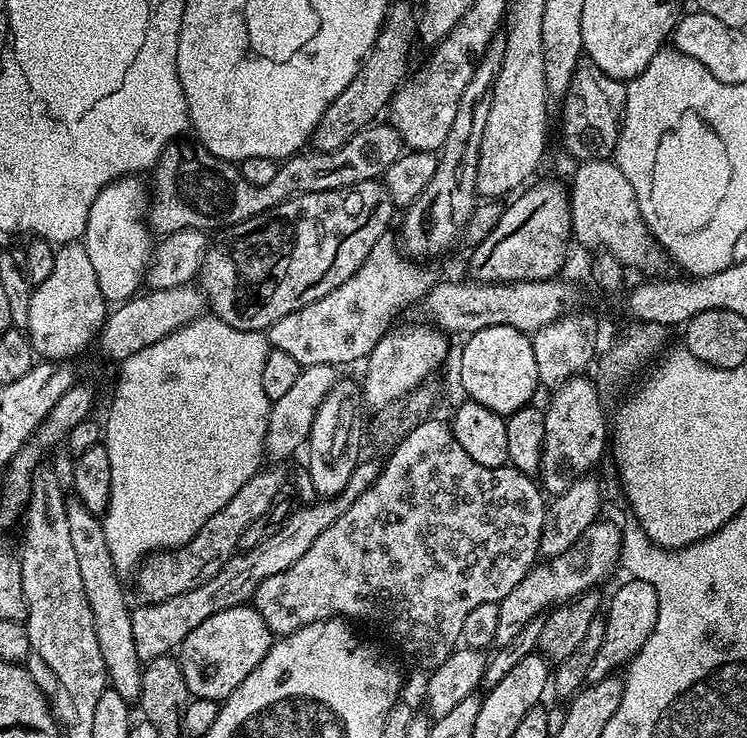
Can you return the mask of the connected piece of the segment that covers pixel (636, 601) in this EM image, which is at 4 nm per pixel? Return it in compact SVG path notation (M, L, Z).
M631 578L625 579L625 581L625 584L613 594L612 601L609 604L607 601L606 615L603 617L605 638L598 649L593 665L590 666L589 681L601 680L613 675L617 670L623 669L640 653L658 622L658 594L654 590L654 586L650 586L650 582Z

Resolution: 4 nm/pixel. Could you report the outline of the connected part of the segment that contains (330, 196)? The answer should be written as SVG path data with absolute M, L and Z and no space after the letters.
M363 180L349 188L292 196L262 214L233 223L227 229L229 232L209 247L200 267L198 287L204 293L211 315L226 322L226 326L234 326L234 330L264 332L278 318L286 318L286 314L318 302L318 298L342 286L366 262L366 254L374 250L374 242L389 231L392 212L394 205L383 183Z

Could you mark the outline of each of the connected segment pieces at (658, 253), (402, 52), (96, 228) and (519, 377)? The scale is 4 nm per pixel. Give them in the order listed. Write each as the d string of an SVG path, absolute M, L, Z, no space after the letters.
M609 158L606 160L585 160L575 165L576 173L572 176L572 184L570 183L570 199L572 202L572 235L575 243L580 243L584 248L592 248L591 250L603 250L614 254L614 258L618 258L620 263L624 265L625 269L632 270L637 268L640 272L652 272L648 274L656 274L660 267L666 261L666 253L663 248L657 244L655 238L652 236L651 230L646 226L646 222L642 218L642 214L638 210L638 202L634 194L634 186L630 186L630 182L626 182L626 174L622 174L622 170L616 165L615 159Z
M393 3L389 7L388 15L384 17L384 24L376 39L376 45L368 51L368 57L358 66L358 74L350 78L350 86L330 102L330 106L322 114L315 132L310 137L310 144L315 151L333 152L338 146L344 146L354 138L363 128L368 127L377 119L380 111L387 109L405 79L407 70L408 51L412 48L412 40L418 36L418 16L408 4Z
M140 178L118 179L113 184L107 184L100 191L98 198L94 198L94 202L88 211L82 243L86 254L90 254L90 263L94 265L94 275L98 278L98 290L102 290L105 301L123 302L131 300L141 291L154 251L154 236L146 223L145 190L145 181L143 184Z
M490 326L486 330L478 330L467 337L464 349L460 352L460 384L464 387L464 396L478 402L499 416L505 418L517 412L519 408L529 407L533 403L532 395L541 387L538 374L538 362L534 362L534 346L532 337L527 332L519 332L510 326Z

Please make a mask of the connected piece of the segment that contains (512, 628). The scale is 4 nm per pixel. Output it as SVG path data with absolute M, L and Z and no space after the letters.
M605 518L597 519L595 524L585 530L582 538L566 550L566 554L558 554L551 557L547 562L539 566L533 566L506 594L506 598L500 601L496 610L496 635L494 637L497 645L509 644L526 626L526 622L537 619L541 614L547 613L549 609L558 604L567 604L576 596L581 596L584 592L593 591L612 572L612 567L617 567L620 558L620 538L622 535L621 525L611 524Z

